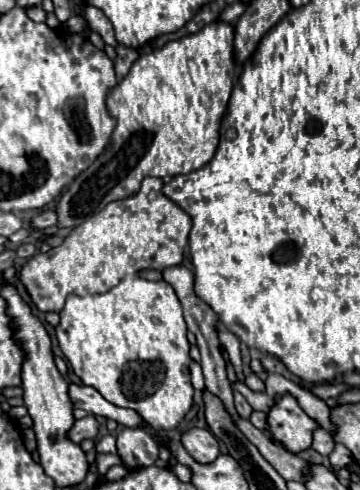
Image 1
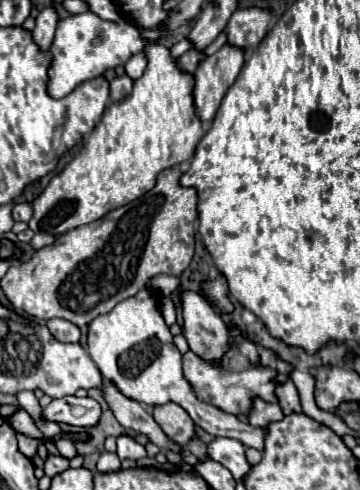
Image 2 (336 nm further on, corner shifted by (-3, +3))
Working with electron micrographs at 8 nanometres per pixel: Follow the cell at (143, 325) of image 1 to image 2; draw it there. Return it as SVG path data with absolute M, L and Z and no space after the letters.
M145 287L137 295L117 303L109 313L95 317L87 327L87 347L101 375L127 395L127 399L145 405L177 403L191 415L195 425L203 427L207 433L215 437L233 437L247 447L263 451L265 427L251 427L237 415L197 399L191 383L187 383L183 375L183 357L173 343L173 335L159 311L159 295L153 289Z

